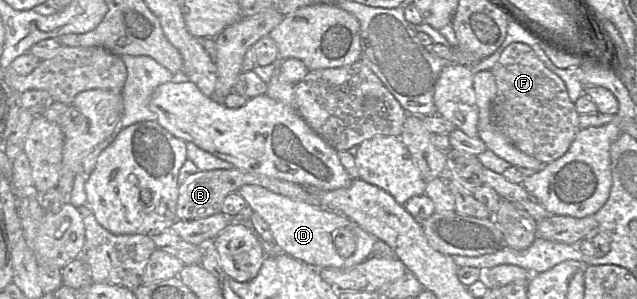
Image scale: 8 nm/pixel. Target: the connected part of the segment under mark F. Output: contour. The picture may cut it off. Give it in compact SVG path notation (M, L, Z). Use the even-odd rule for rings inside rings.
M513 42L491 69L496 82L492 105L493 121L506 138L543 165L562 157L578 134L579 113L570 100L564 81L549 70L525 43Z

